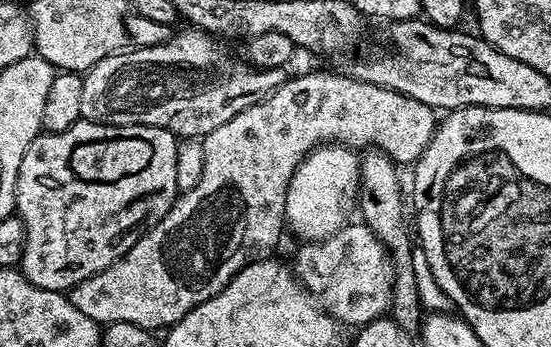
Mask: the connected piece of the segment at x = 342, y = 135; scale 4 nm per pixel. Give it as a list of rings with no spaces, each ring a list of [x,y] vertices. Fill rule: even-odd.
[[[309,71],[306,75],[295,76],[294,79],[293,76],[286,78],[285,82],[279,84],[260,103],[243,109],[243,113],[231,117],[231,121],[227,121],[227,125],[219,125],[219,129],[215,129],[211,134],[204,136],[203,171],[195,187],[190,191],[180,192],[177,199],[171,205],[171,209],[154,227],[150,227],[146,231],[142,239],[135,241],[135,245],[131,245],[131,249],[126,255],[122,255],[120,259],[113,262],[107,269],[103,269],[91,277],[87,277],[87,281],[75,285],[67,292],[67,298],[71,301],[71,305],[75,305],[75,309],[79,309],[79,313],[83,313],[83,317],[91,317],[96,323],[102,325],[134,323],[146,329],[158,329],[157,327],[168,329],[174,323],[178,323],[183,317],[187,317],[187,313],[191,313],[191,309],[195,309],[203,301],[215,297],[215,293],[223,290],[249,263],[270,258],[276,252],[273,250],[276,249],[277,242],[281,239],[281,227],[283,231],[285,197],[289,188],[289,182],[295,173],[295,169],[306,155],[310,155],[314,149],[326,143],[340,143],[350,149],[365,149],[370,147],[390,155],[393,158],[393,162],[398,165],[404,165],[404,163],[412,165],[417,162],[417,159],[423,153],[423,149],[427,149],[431,137],[437,132],[438,122],[438,112],[434,108],[423,105],[423,101],[415,101],[415,97],[407,97],[403,93],[395,93],[391,89],[383,89],[379,85],[371,85],[367,81],[359,81],[348,73],[332,75],[329,71]]]

